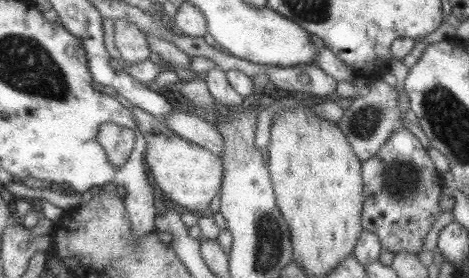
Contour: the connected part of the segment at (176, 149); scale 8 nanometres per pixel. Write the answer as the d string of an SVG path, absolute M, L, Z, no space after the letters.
M129 104L129 110L144 137L146 143L145 165L148 172L152 174L155 186L160 189L161 195L178 206L184 206L196 215L206 210L210 200L219 194L221 174L223 173L221 157L180 138L162 120L154 118L136 105Z

